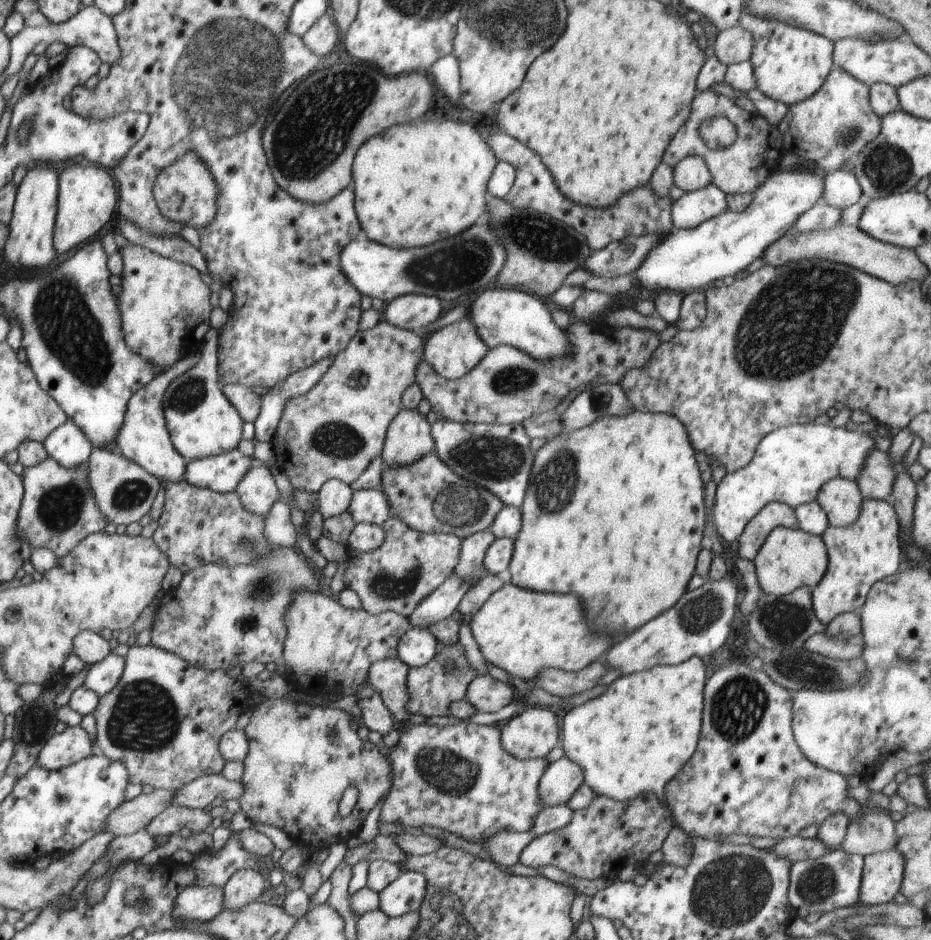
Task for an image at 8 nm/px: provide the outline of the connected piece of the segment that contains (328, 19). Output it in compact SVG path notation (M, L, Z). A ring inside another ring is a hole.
M328 13L320 16L302 37L304 44L319 57L330 54L341 39L337 24Z

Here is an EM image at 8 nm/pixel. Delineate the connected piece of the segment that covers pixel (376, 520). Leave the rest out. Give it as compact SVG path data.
M362 489L353 494L348 514L352 516L354 524L365 522L383 527L390 515L388 498L381 490Z

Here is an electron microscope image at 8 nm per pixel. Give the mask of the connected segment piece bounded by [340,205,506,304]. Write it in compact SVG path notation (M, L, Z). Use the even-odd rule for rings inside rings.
M489 205L472 228L464 230L458 236L452 236L450 240L442 240L442 242L429 244L425 247L398 249L384 246L384 244L365 237L352 240L340 252L342 274L362 296L370 296L373 299L380 298L386 304L396 297L408 294L436 296L440 300L456 300L464 294L475 296L481 291L497 286L498 274L506 264L506 250L496 242L496 236L490 234L488 218L490 218Z

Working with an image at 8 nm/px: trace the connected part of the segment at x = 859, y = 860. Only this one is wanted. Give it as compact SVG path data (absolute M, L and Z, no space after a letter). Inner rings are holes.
M839 849L820 858L792 863L790 868L789 901L795 914L805 917L820 912L822 915L844 907L860 904L864 857Z

